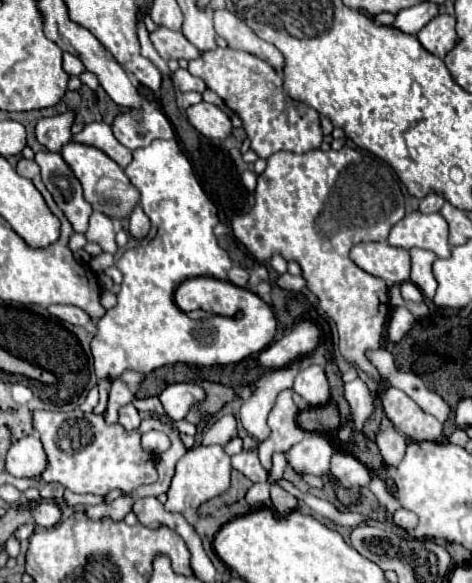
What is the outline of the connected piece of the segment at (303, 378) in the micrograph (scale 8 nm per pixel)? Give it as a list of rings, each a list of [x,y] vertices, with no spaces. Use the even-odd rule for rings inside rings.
[[[309,365],[305,369],[299,369],[293,391],[297,391],[313,407],[325,405],[329,401],[329,383],[325,375],[325,367]]]

